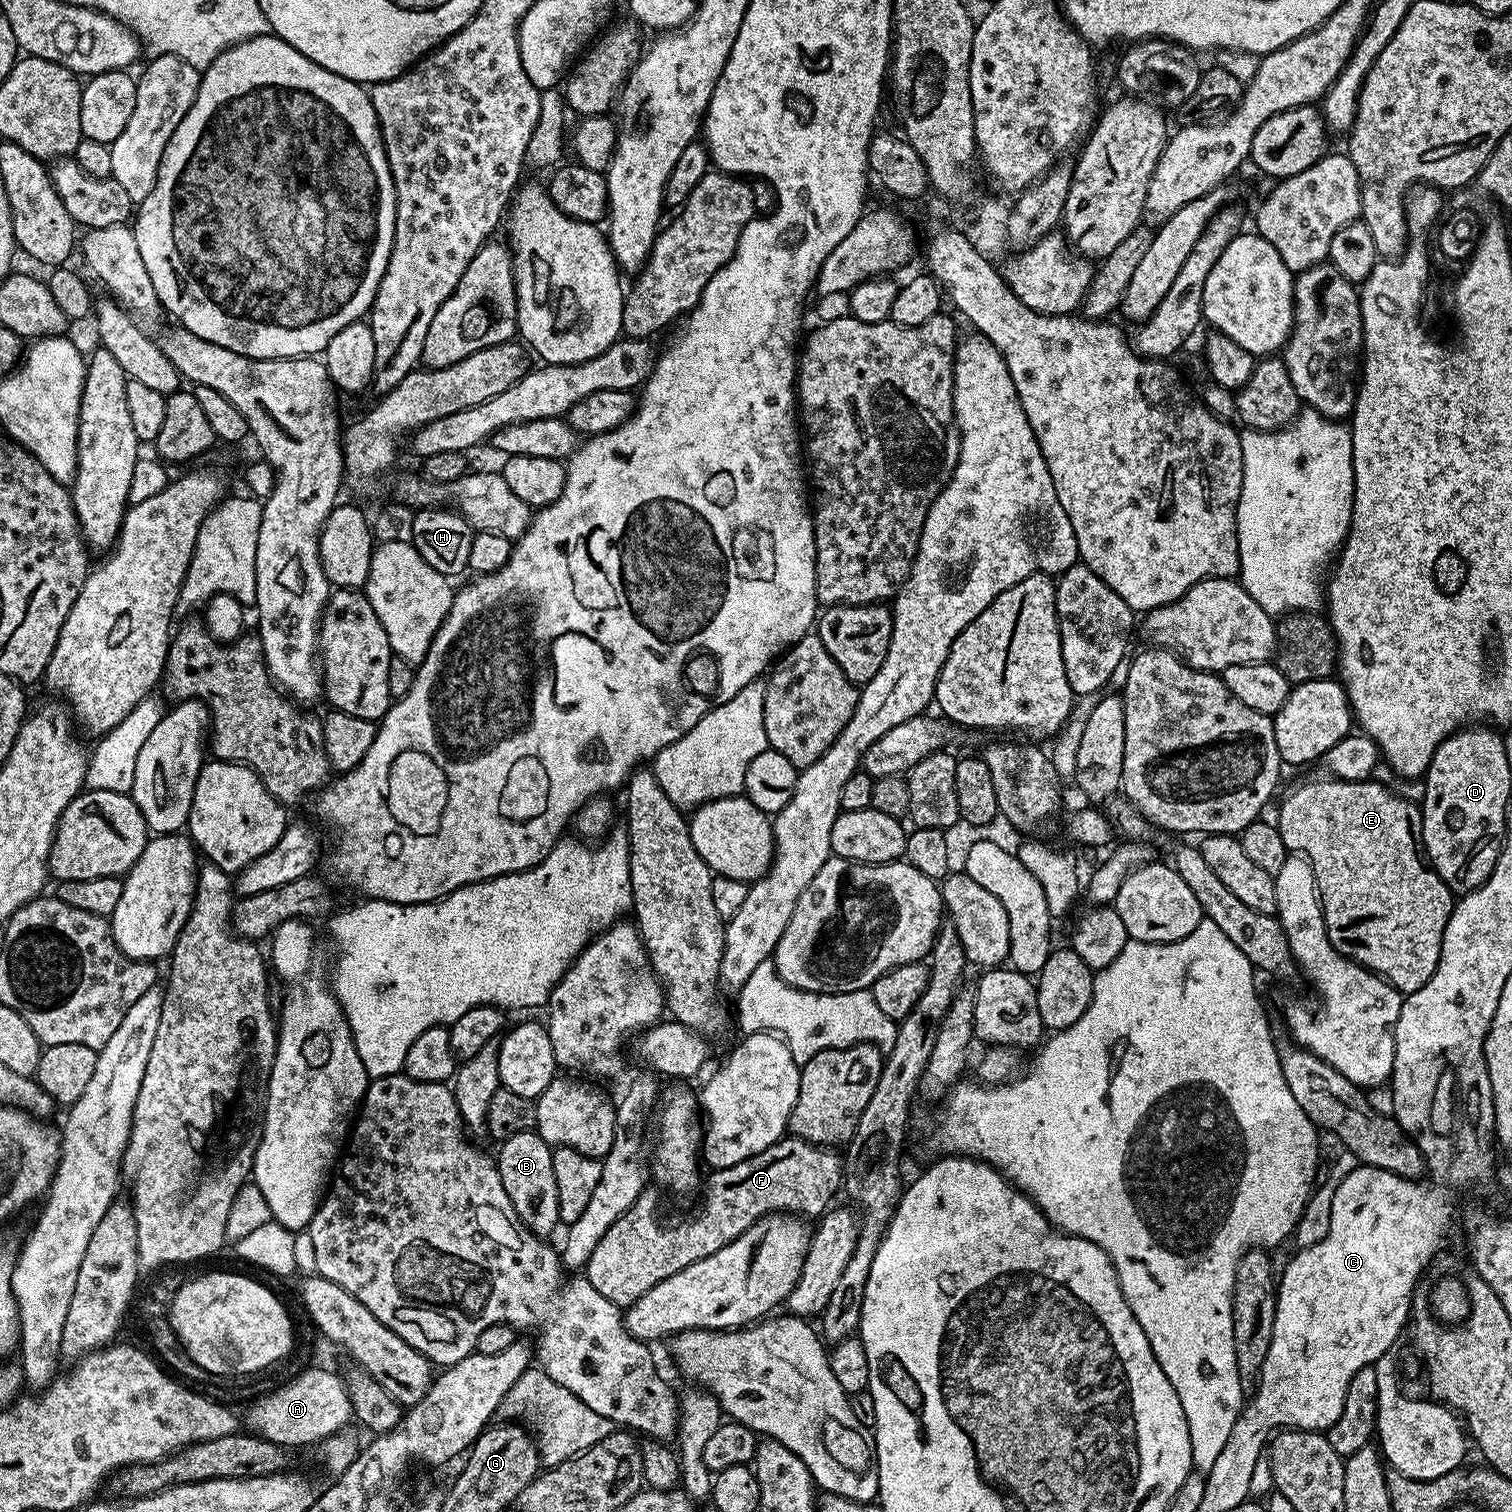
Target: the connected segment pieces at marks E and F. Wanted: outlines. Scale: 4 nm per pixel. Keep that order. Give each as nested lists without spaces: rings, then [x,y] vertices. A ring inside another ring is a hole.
[[[1323,778],[1324,780],[1308,780],[1300,784],[1280,804],[1280,820],[1278,827],[1282,834],[1282,842],[1286,842],[1289,853],[1302,854],[1308,861],[1308,865],[1314,870],[1316,879],[1316,893],[1320,895],[1320,908],[1324,912],[1324,925],[1326,934],[1338,954],[1342,954],[1347,960],[1354,960],[1364,968],[1369,968],[1376,975],[1384,977],[1388,983],[1396,987],[1400,993],[1407,994],[1414,990],[1422,990],[1426,982],[1434,974],[1434,970],[1440,961],[1442,950],[1442,934],[1446,930],[1448,915],[1452,913],[1454,893],[1438,878],[1438,874],[1432,869],[1422,851],[1422,818],[1420,808],[1413,801],[1404,800],[1401,796],[1395,796],[1392,789],[1369,778],[1350,782],[1335,778]]]
[[[781,1138],[774,1146],[762,1150],[762,1154],[754,1154],[729,1168],[717,1168],[711,1175],[709,1180],[707,1177],[703,1181],[704,1197],[696,1208],[696,1216],[664,1225],[656,1217],[660,1212],[661,1193],[655,1187],[648,1186],[632,1203],[630,1210],[622,1214],[614,1226],[602,1234],[602,1238],[598,1238],[598,1246],[594,1246],[594,1252],[590,1254],[586,1265],[586,1275],[590,1286],[594,1286],[602,1298],[610,1298],[610,1302],[617,1304],[621,1310],[627,1310],[631,1304],[638,1302],[638,1298],[642,1298],[642,1294],[646,1294],[646,1290],[650,1290],[650,1286],[658,1286],[662,1278],[670,1278],[670,1274],[678,1274],[678,1270],[722,1250],[722,1246],[734,1242],[734,1238],[750,1230],[750,1226],[758,1223],[763,1216],[799,1214],[804,1218],[822,1217],[833,1203],[832,1195],[841,1191],[844,1166],[839,1151],[829,1150],[819,1144],[807,1144],[805,1140]]]

